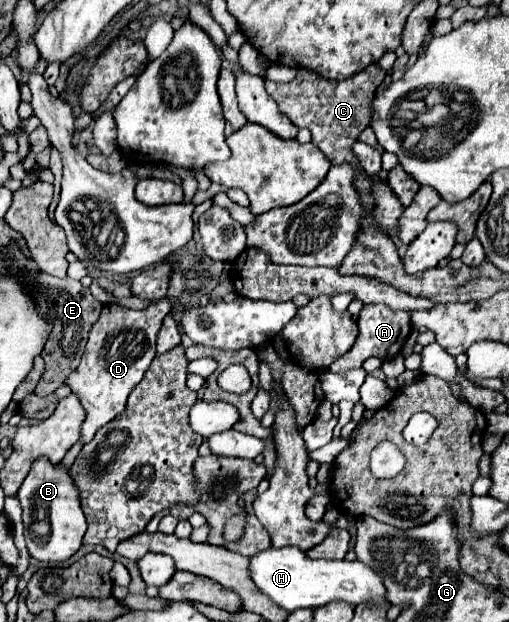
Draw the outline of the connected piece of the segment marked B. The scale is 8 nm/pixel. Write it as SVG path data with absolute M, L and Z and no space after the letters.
M45 456L37 458L27 478L23 480L17 498L23 506L27 550L35 560L63 562L81 548L87 522L81 510L81 494L77 492L77 484L73 484L73 478L69 476L69 468L65 468L63 464L53 464L45 460Z

